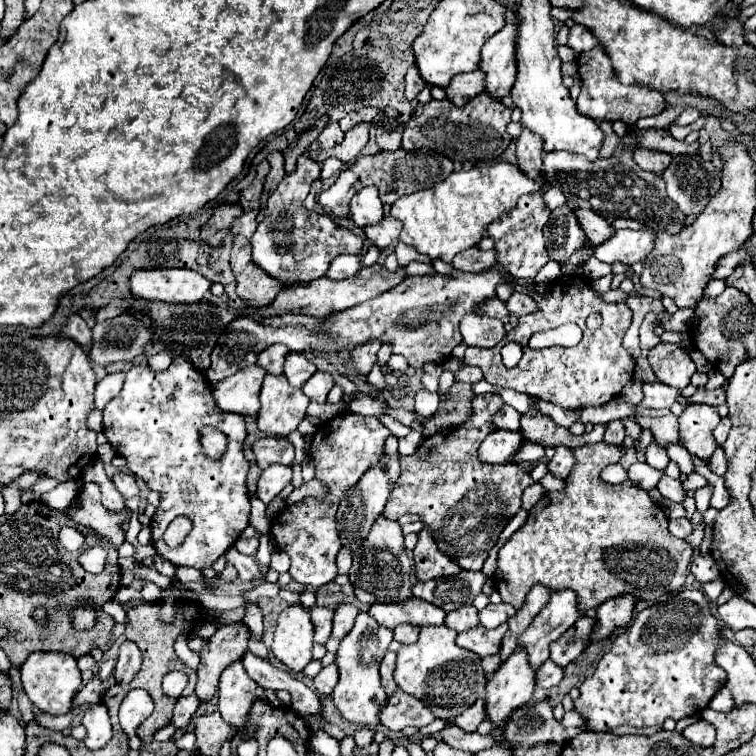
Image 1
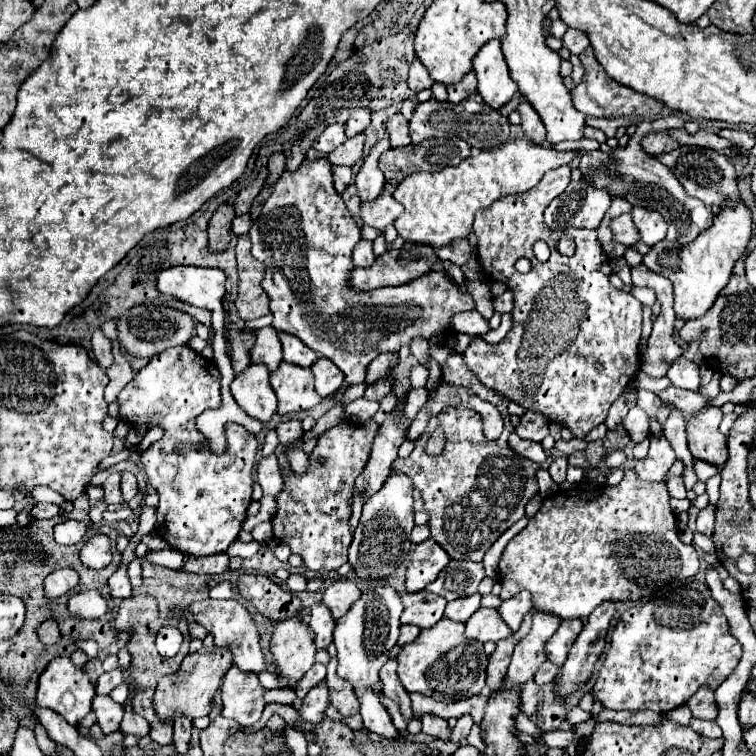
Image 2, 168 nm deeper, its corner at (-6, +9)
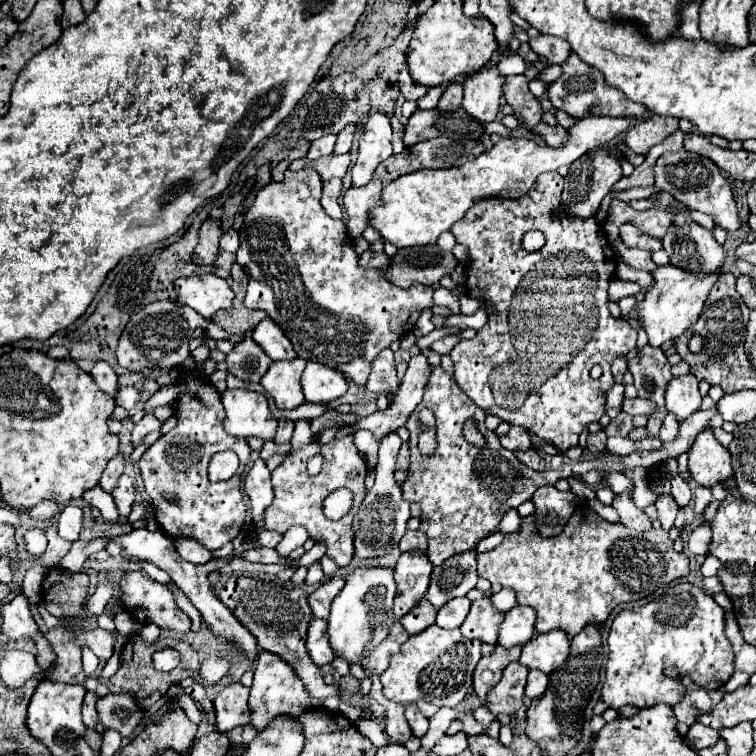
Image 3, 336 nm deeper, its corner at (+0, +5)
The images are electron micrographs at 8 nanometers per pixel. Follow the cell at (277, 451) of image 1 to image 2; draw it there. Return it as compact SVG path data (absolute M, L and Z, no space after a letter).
M291 419L291 421L285 421L285 423L279 423L275 431L277 431L277 437L279 437L279 443L281 443L281 445L289 445L289 443L297 441L297 439L303 435L301 421L297 421L297 419Z

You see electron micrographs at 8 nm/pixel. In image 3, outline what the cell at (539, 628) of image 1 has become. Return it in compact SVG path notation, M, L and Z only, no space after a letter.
M513 661L501 681L493 687L493 691L487 697L485 707L493 713L493 717L499 715L513 715L515 711L519 711L525 703L523 697L523 689L525 689L525 679L527 679L527 669L523 665L517 665L517 661Z

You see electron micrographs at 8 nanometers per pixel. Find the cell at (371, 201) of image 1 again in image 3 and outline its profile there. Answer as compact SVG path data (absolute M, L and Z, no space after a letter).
M375 111L369 115L359 137L357 161L351 169L353 185L367 185L381 161L391 155L391 123L389 115Z

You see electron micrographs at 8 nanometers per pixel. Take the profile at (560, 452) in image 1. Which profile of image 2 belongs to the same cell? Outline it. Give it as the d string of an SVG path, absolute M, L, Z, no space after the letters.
M557 457L557 459L551 463L551 467L549 467L551 479L553 479L555 483L563 483L563 481L565 481L565 473L567 473L567 467L569 467L567 459L565 459L565 457Z

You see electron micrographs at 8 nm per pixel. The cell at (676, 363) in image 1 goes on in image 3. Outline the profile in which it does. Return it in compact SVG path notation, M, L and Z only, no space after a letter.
M689 373L683 377L675 377L667 385L667 393L665 393L667 411L673 413L679 423L683 423L689 415L699 411L701 407L701 395L699 395L697 383L699 381Z

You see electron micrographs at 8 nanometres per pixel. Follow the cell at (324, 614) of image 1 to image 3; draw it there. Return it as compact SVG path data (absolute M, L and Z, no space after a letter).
M313 619L307 631L307 651L313 659L313 663L327 665L333 659L337 659L337 653L333 653L331 645L329 645L329 635L327 635L327 621L321 619Z

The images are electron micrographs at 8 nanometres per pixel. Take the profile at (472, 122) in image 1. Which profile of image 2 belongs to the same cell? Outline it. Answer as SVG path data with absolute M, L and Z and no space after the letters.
M473 93L461 103L435 101L435 99L419 103L409 121L409 131L413 143L421 143L431 137L459 137L465 139L473 149L491 151L501 147L509 139L509 121L497 109L487 107L487 103L483 101L483 97L479 97L479 93Z

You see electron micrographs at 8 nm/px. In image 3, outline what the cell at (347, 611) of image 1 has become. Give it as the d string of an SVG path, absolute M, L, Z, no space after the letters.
M333 577L333 579L321 583L321 585L309 595L309 605L311 605L315 617L321 617L321 619L327 619L327 617L329 617L331 601L333 601L335 595L343 589L343 585L345 585L345 579Z

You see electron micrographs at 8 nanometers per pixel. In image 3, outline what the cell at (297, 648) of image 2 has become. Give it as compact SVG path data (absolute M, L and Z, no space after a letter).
M261 651L259 661L255 665L255 679L251 685L251 697L249 697L249 709L251 709L251 721L259 733L267 729L267 725L277 717L297 717L301 711L309 707L309 693L305 691L301 679L295 675L295 671L277 655Z

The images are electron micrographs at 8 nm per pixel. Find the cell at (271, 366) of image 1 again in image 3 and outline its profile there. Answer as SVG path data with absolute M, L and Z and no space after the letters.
M247 337L245 341L233 347L225 363L231 375L249 383L259 383L263 373L269 369L271 357L251 337Z

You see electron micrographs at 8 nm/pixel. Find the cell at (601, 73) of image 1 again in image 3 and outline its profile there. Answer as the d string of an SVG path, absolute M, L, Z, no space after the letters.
M571 53L571 57L567 57L561 67L563 67L561 77L547 87L547 97L555 109L565 111L567 115L571 115L575 119L579 119L587 113L601 113L601 115L611 115L611 117L635 117L635 119L641 119L643 115L647 115L647 109L643 105L629 101L625 97L625 93L609 87L605 83L605 77L601 75L601 71L583 63L575 53Z

